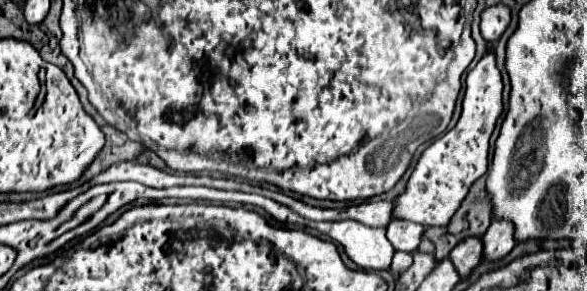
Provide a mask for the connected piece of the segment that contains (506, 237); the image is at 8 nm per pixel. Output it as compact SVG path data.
M493 217L487 233L483 235L483 257L501 259L515 245L515 225L509 219Z

